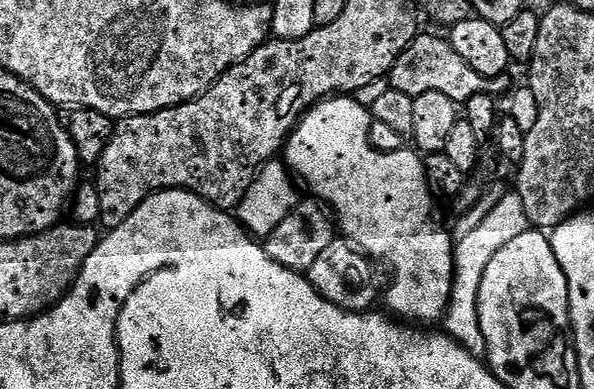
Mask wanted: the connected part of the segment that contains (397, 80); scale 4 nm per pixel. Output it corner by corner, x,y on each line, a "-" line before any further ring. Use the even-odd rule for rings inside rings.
417,33
416,39
409,44
406,52
396,58
390,75
391,89
406,92
406,96
417,98
422,92
442,92
450,96
457,104
465,104
471,97
485,93
489,89
489,79
483,78
458,52
454,52
447,37
439,38
436,34

